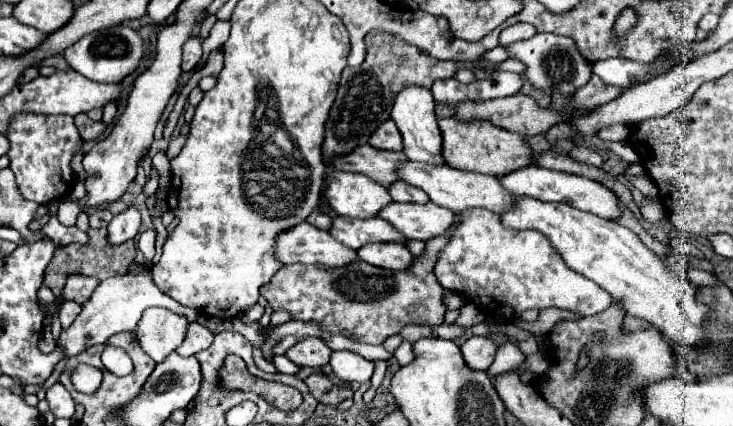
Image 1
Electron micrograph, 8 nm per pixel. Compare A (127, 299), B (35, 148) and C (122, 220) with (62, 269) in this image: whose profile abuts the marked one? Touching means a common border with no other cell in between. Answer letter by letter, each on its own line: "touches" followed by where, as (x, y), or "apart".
A: touches (114, 276)
B: apart
C: touches (113, 243)

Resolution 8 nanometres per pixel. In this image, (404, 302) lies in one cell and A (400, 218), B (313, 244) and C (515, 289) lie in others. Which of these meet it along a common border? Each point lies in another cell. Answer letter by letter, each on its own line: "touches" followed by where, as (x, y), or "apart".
A: touches (437, 236)
B: touches (322, 264)
C: touches (436, 262)

